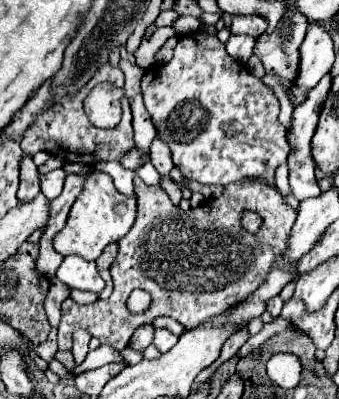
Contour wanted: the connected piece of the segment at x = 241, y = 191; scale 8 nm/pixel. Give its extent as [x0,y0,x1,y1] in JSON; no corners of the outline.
[58,176,296,350]

